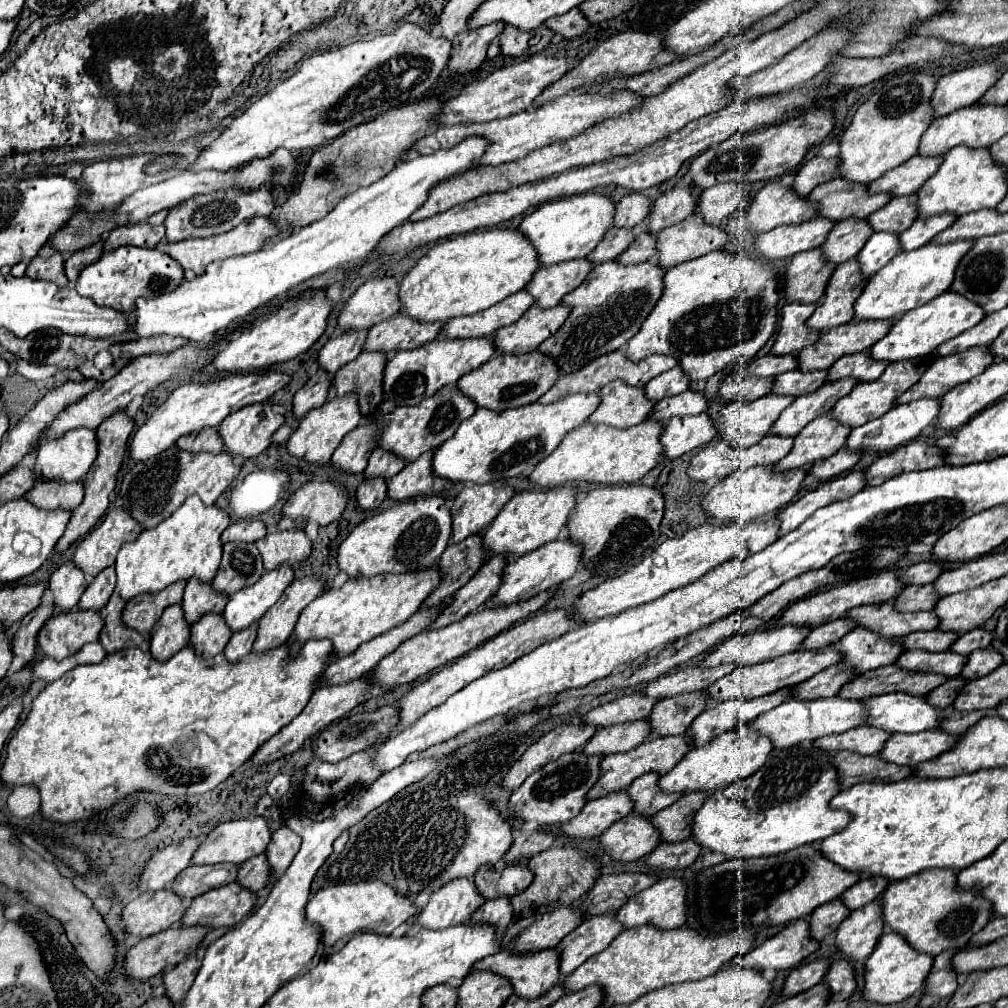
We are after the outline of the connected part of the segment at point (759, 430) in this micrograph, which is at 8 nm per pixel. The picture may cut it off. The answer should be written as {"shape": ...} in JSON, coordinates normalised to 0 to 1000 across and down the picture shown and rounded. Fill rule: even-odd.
{"shape":[[[762,391],[748,399],[724,399],[716,407],[720,421],[714,431],[728,444],[746,442],[764,429],[784,399],[788,399],[788,393],[778,391]]]}

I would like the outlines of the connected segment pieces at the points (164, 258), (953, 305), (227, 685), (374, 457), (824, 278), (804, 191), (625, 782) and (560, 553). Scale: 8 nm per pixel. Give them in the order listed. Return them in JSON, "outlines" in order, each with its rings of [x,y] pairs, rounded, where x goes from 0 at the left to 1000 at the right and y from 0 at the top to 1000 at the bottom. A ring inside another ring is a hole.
{"outlines":[[[[121,244],[121,246],[115,246],[113,250],[103,250],[93,262],[85,264],[79,270],[75,288],[79,290],[79,294],[91,296],[97,304],[109,304],[119,310],[131,310],[133,298],[137,294],[151,296],[151,294],[169,290],[179,280],[181,280],[181,266],[167,252],[147,248],[147,246]]],[[[940,288],[935,294],[929,294],[927,298],[923,298],[923,302],[907,306],[907,310],[899,310],[899,313],[889,317],[885,327],[871,341],[867,341],[863,345],[865,355],[891,359],[891,357],[903,357],[903,355],[919,353],[925,347],[929,347],[935,339],[948,335],[956,327],[972,321],[976,313],[978,313],[978,310],[974,310],[974,306],[970,306],[970,302]]],[[[306,635],[298,641],[298,645],[294,649],[288,647],[286,637],[280,639],[280,643],[272,643],[272,647],[248,647],[244,651],[240,651],[240,655],[234,657],[226,657],[222,649],[216,649],[212,653],[198,653],[192,647],[192,641],[187,639],[183,641],[179,647],[175,647],[169,655],[165,657],[157,657],[151,653],[147,643],[123,643],[117,647],[107,649],[99,659],[91,659],[91,661],[75,661],[71,667],[65,667],[60,675],[52,677],[50,681],[46,681],[46,685],[40,687],[40,690],[34,694],[32,698],[32,706],[28,708],[26,716],[18,722],[18,726],[12,730],[12,734],[8,736],[8,752],[4,756],[2,762],[2,774],[10,780],[18,780],[18,778],[34,778],[40,784],[42,790],[42,808],[54,815],[71,815],[71,813],[81,813],[87,812],[91,806],[107,802],[109,798],[113,798],[115,794],[127,790],[129,786],[135,784],[151,784],[157,788],[169,788],[169,790],[188,790],[188,788],[202,788],[210,782],[214,782],[218,776],[222,776],[224,772],[228,772],[242,756],[246,756],[252,746],[264,736],[268,734],[278,722],[282,722],[284,718],[288,718],[306,698],[308,690],[312,688],[312,685],[317,679],[317,673],[323,665],[323,659],[329,655],[331,651],[331,641],[327,635]],[[155,744],[163,744],[167,748],[167,754],[171,760],[179,762],[179,778],[171,774],[171,770],[167,770],[165,766],[155,764],[149,758],[149,748]]],[[[373,444],[367,450],[363,474],[373,474],[373,472],[389,474],[391,470],[395,470],[401,464],[401,460],[403,460],[403,456],[399,456],[397,452],[391,452],[389,448],[379,448],[379,444]]],[[[812,246],[790,252],[780,264],[780,296],[796,302],[812,300],[827,268],[827,262],[819,262],[819,258],[815,258]]],[[[808,155],[794,167],[794,171],[788,179],[788,188],[794,194],[802,194],[812,183],[817,183],[829,175],[831,175],[831,159],[829,157]]],[[[675,728],[675,730],[645,730],[645,734],[637,736],[633,742],[627,742],[623,746],[613,746],[609,750],[601,750],[601,754],[597,756],[595,776],[585,784],[583,794],[595,792],[595,790],[603,788],[603,786],[619,784],[637,768],[643,768],[643,766],[661,768],[661,766],[665,766],[665,762],[669,762],[669,758],[673,758],[681,750],[681,746],[685,744],[685,736],[687,734],[685,734],[683,728]]],[[[563,532],[548,536],[546,540],[540,540],[538,544],[524,548],[522,552],[514,552],[514,556],[506,556],[506,560],[500,565],[500,577],[496,581],[496,585],[488,591],[490,595],[486,595],[484,599],[488,601],[498,601],[498,599],[510,599],[510,597],[520,597],[528,591],[532,591],[534,587],[540,587],[563,573],[567,573],[577,558],[577,548],[579,542]]]]}

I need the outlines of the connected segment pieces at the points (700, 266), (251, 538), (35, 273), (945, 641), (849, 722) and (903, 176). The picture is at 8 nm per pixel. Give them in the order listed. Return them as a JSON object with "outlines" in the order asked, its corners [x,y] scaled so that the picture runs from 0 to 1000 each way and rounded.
{"outlines":[[[[710,248],[710,250],[704,250],[704,252],[698,252],[694,256],[688,256],[688,258],[683,258],[683,260],[677,260],[677,262],[671,262],[669,266],[663,266],[661,274],[659,274],[659,292],[657,296],[653,298],[651,306],[645,310],[645,313],[641,315],[641,319],[637,321],[635,329],[623,339],[623,345],[621,345],[621,353],[629,359],[653,349],[653,351],[663,351],[663,353],[669,353],[669,355],[675,355],[675,363],[683,369],[683,373],[687,377],[698,377],[698,375],[704,375],[716,367],[720,367],[722,363],[730,361],[734,357],[734,361],[742,361],[752,349],[754,345],[766,335],[768,327],[772,323],[772,272],[770,268],[760,262],[760,258],[750,258],[748,254],[740,252],[740,250],[732,250],[732,252],[724,252],[724,250],[718,250],[718,248]]],[[[236,516],[232,520],[228,520],[222,530],[220,536],[222,538],[230,538],[230,536],[240,536],[240,538],[254,538],[256,534],[260,534],[264,530],[264,522],[258,516]]],[[[52,252],[48,256],[34,254],[32,260],[28,262],[26,274],[42,276],[42,278],[50,278],[50,280],[54,280],[58,284],[65,284],[67,276],[63,272],[63,254],[62,252]]],[[[921,625],[921,627],[905,627],[897,635],[899,645],[921,645],[921,647],[935,647],[940,645],[946,635],[950,635],[950,627],[935,627],[935,625]]],[[[833,690],[827,692],[815,692],[815,694],[780,694],[778,698],[766,702],[764,706],[758,706],[752,710],[752,714],[746,714],[744,720],[750,726],[762,728],[768,736],[768,742],[784,742],[798,734],[810,734],[819,728],[831,728],[843,722],[849,722],[855,718],[855,696],[853,694],[835,694]]],[[[905,155],[895,165],[885,167],[879,171],[879,175],[873,175],[867,179],[867,183],[861,183],[863,192],[867,190],[883,190],[887,194],[897,194],[903,190],[911,190],[915,183],[931,169],[931,163],[935,161],[935,155]]]]}

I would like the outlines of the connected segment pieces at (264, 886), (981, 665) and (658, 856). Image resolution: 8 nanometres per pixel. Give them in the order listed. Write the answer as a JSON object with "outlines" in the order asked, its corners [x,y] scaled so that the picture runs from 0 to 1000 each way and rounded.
{"outlines":[[[[256,847],[238,859],[234,875],[248,881],[250,885],[260,887],[268,881],[268,867],[270,867],[270,861],[264,853],[264,847]]],[[[970,645],[966,649],[960,651],[960,659],[954,665],[954,673],[958,675],[966,675],[966,673],[974,673],[978,669],[982,669],[984,665],[988,665],[992,659],[996,657],[994,649],[988,645]]],[[[685,831],[683,833],[677,833],[673,837],[655,837],[643,851],[643,859],[653,863],[653,861],[659,861],[659,863],[675,863],[675,861],[681,861],[685,859],[692,849],[694,849],[694,841],[692,837],[688,837]]]]}

